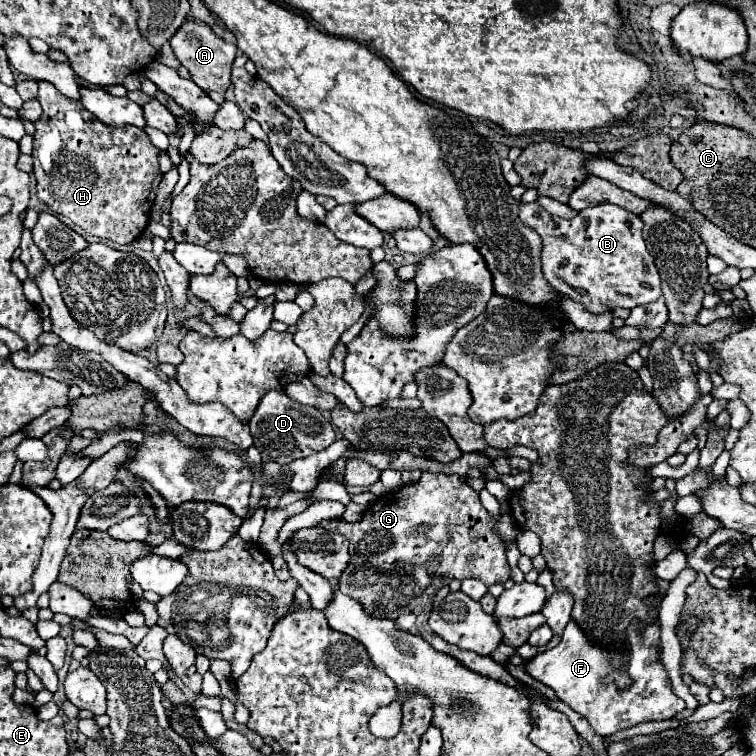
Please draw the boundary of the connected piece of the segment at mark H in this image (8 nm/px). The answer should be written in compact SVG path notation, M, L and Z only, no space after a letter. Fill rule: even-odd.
M39 82L37 100L43 106L41 120L35 122L35 136L33 136L33 174L37 180L37 196L45 202L53 214L61 214L69 218L73 224L83 228L85 232L117 242L117 244L131 244L141 236L141 232L149 224L149 210L155 202L157 186L163 178L159 170L159 154L145 130L135 126L113 128L105 126L81 102L73 102L55 90L49 82Z

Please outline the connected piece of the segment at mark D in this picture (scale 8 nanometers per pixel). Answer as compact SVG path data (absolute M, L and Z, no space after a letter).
M269 390L269 394L261 398L253 418L249 420L249 426L251 426L253 444L261 452L263 462L277 462L281 466L297 458L321 452L331 442L335 442L335 432L333 424L329 422L329 416L313 406L303 406L291 400L283 390Z

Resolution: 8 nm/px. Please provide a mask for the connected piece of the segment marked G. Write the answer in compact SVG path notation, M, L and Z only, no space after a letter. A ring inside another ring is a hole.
M423 472L419 482L405 484L403 488L377 498L359 522L349 524L343 518L337 518L321 520L319 526L339 532L351 542L351 562L345 574L341 574L337 588L347 596L357 598L365 612L397 622L401 630L425 638L435 650L457 658L469 670L489 678L493 676L493 680L505 682L527 694L523 682L513 678L503 664L449 646L429 630L427 622L435 592L443 584L449 584L451 578L479 578L489 586L505 584L511 578L503 544L503 540L515 540L517 536L517 526L511 516L501 516L499 524L495 524L481 506L479 494L461 476Z

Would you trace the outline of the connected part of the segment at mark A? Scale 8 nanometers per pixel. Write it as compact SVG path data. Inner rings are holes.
M187 20L181 24L181 28L171 38L171 48L173 48L173 54L177 56L177 60L181 62L181 66L185 66L189 70L191 80L201 90L205 90L213 102L217 102L217 104L225 102L225 92L231 86L229 74L233 68L237 46L219 38L207 24Z

